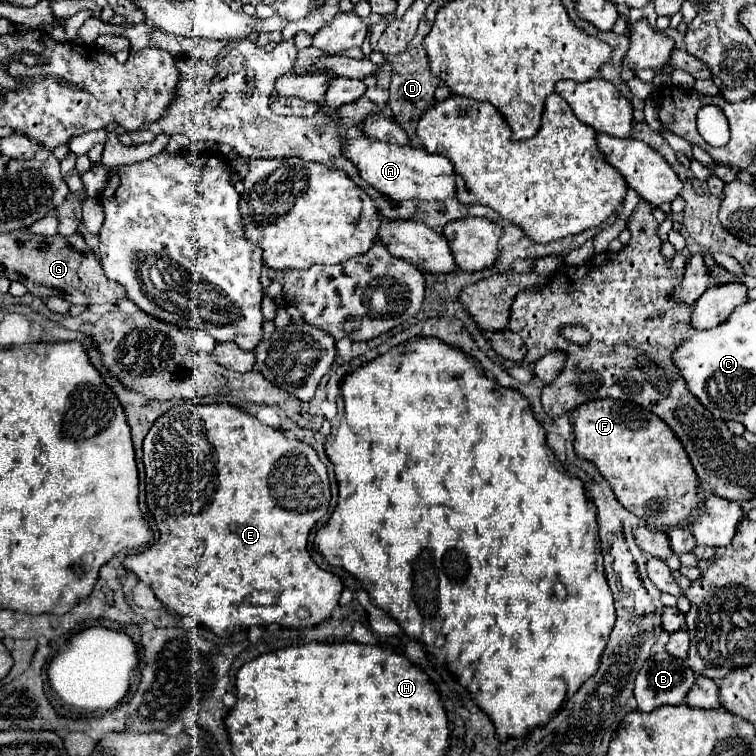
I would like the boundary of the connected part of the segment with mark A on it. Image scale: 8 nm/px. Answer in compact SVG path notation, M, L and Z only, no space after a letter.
M358 136L344 138L342 154L356 166L360 178L374 190L386 194L390 200L446 200L456 196L456 176L452 162L440 154L428 154L422 148L380 142L374 138Z

